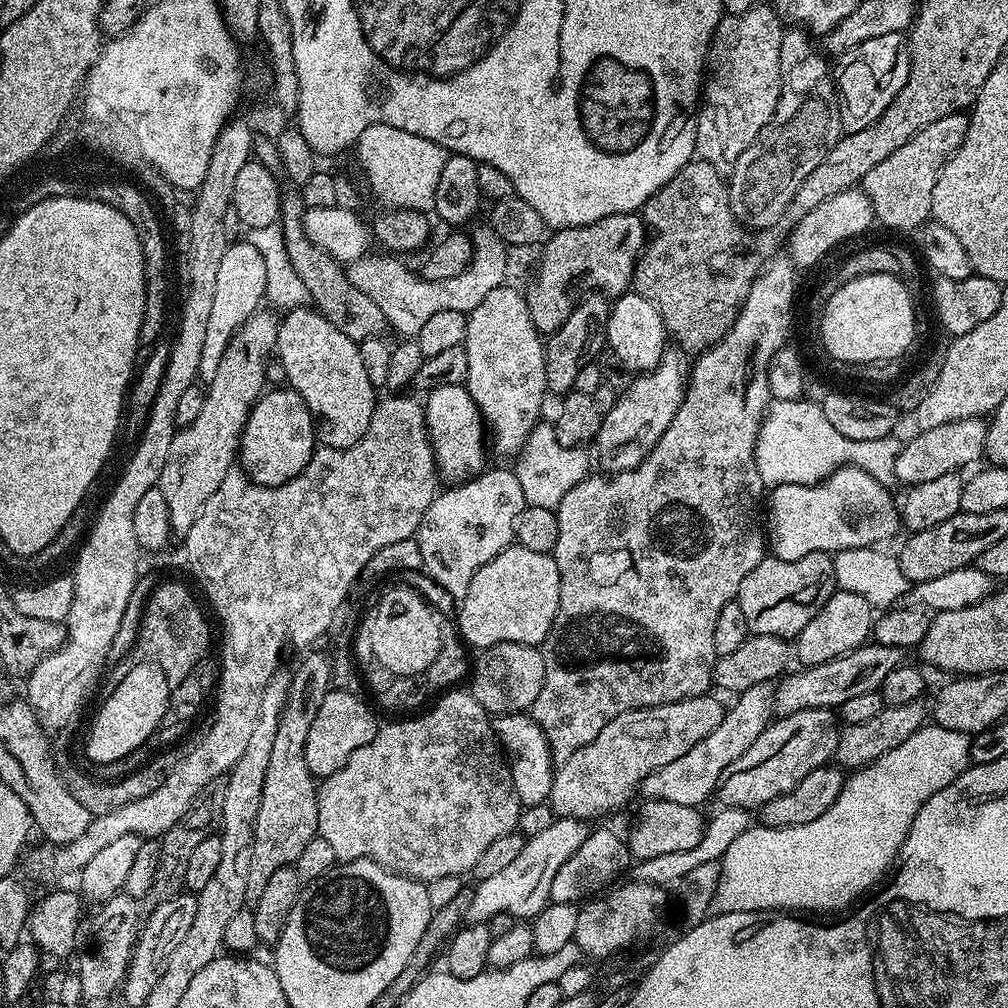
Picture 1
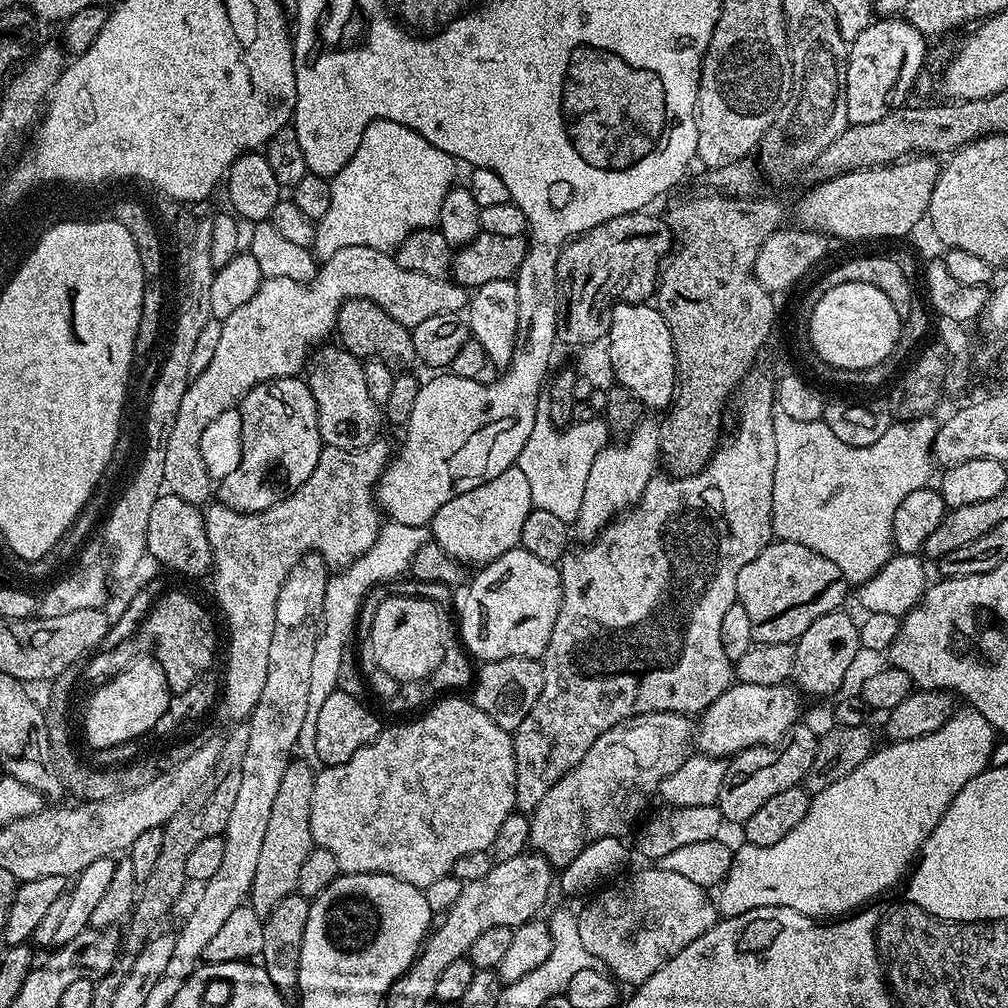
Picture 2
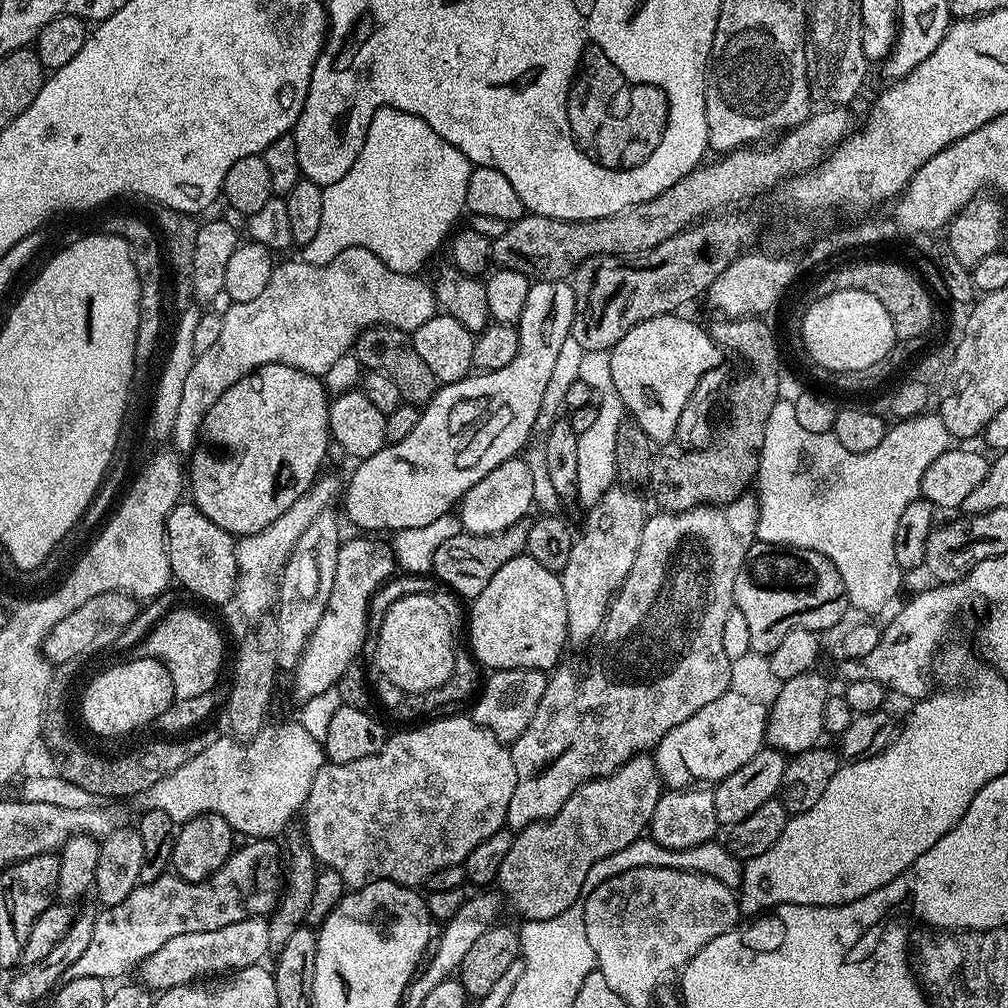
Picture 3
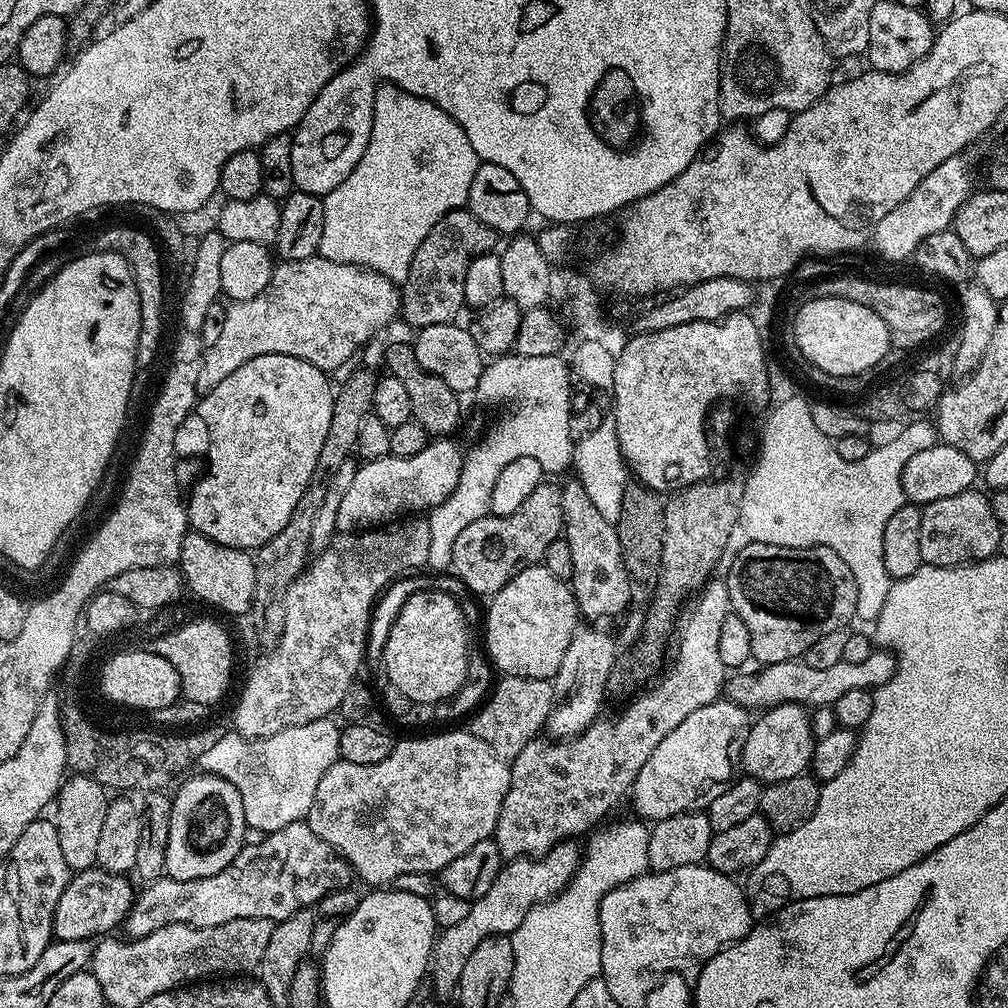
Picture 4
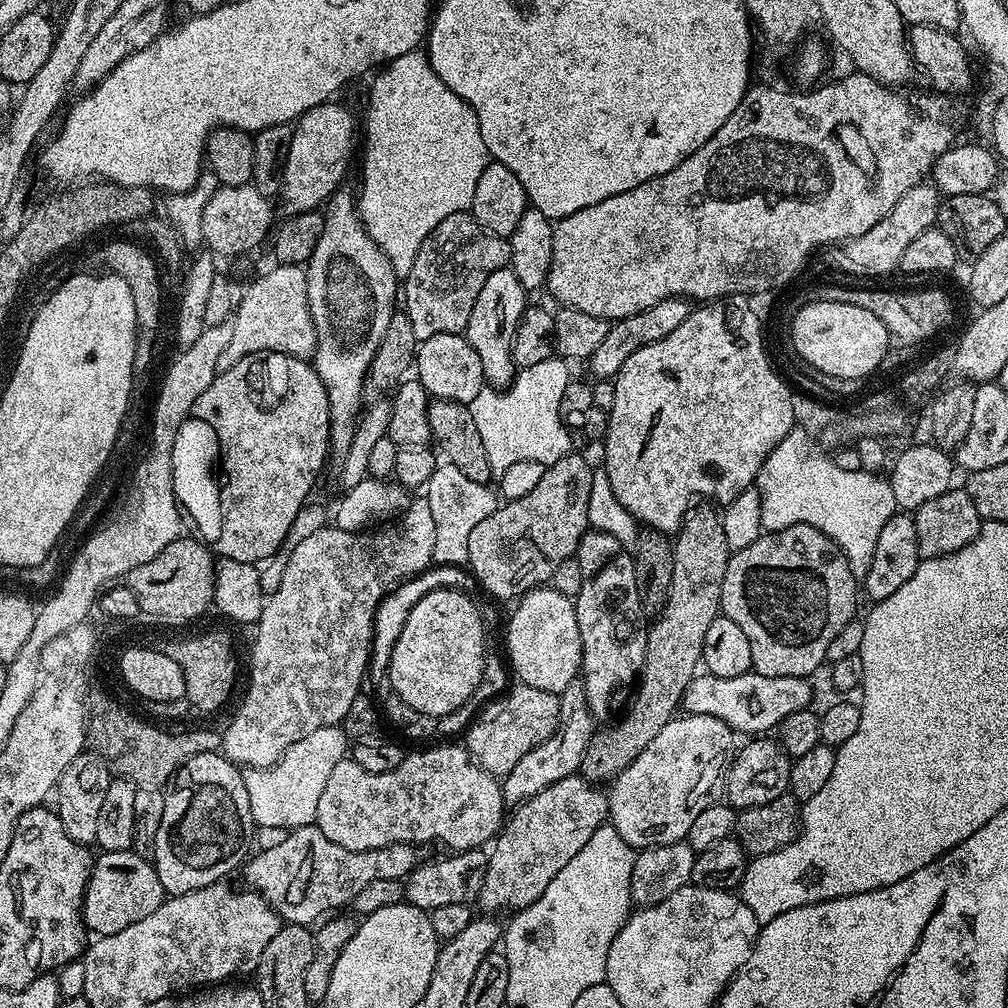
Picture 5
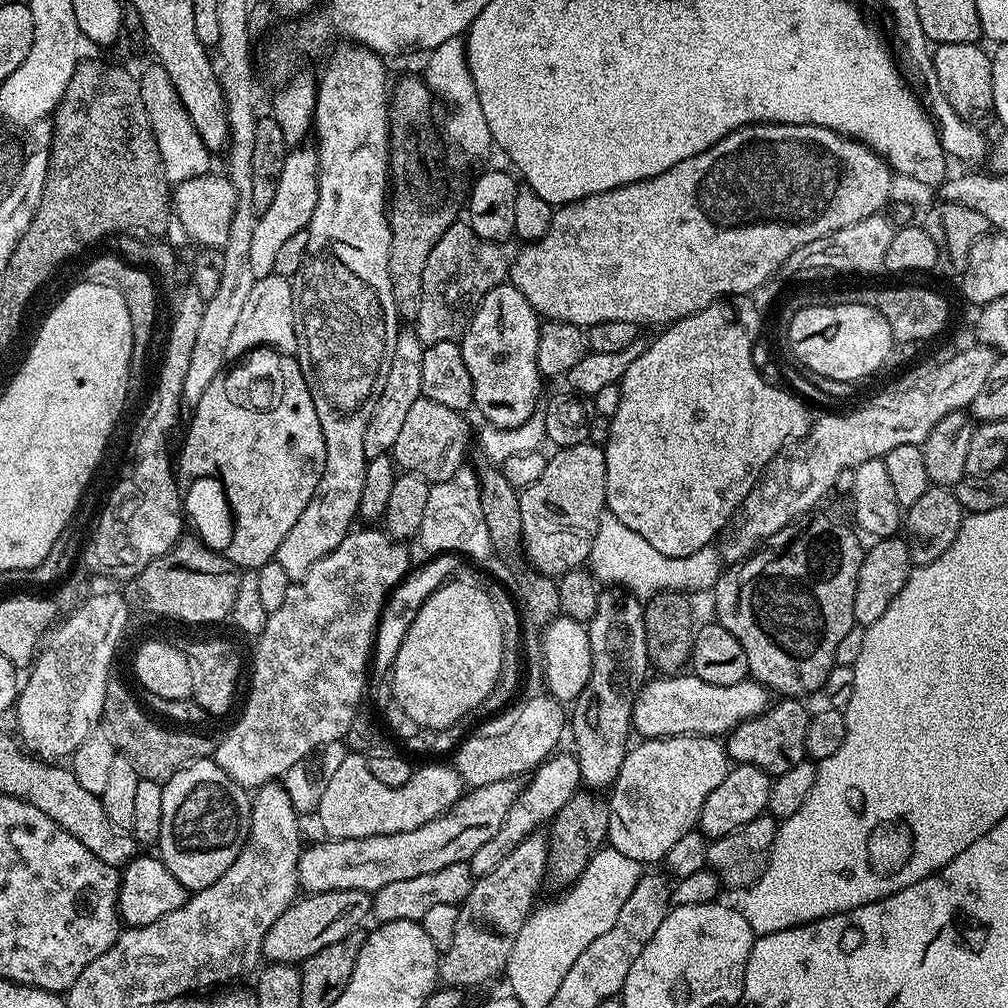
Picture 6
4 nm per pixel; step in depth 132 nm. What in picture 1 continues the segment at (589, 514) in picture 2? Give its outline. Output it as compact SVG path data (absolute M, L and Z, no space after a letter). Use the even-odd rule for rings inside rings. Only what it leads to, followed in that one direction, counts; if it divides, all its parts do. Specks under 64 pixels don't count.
M665 350L658 366L637 375L625 392L619 393L616 404L600 417L600 429L594 441L594 448L600 451L600 464L605 473L629 472L637 468L654 450L658 438L666 434L678 406L684 401L686 387L686 364L680 361L679 351Z

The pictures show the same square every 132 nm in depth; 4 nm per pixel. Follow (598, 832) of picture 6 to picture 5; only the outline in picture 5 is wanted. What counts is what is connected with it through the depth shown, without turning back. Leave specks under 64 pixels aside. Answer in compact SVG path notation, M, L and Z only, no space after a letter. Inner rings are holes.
M693 506L684 515L684 523L680 525L679 532L675 533L672 546L674 574L670 574L668 601L664 603L663 608L659 609L657 616L660 617L656 621L654 619L651 621L648 630L646 658L638 677L640 689L633 694L632 701L629 702L628 709L620 720L620 725L612 724L601 732L600 729L593 731L590 746L586 746L586 754L580 763L579 775L585 780L611 782L620 775L622 770L626 770L626 766L630 766L630 762L634 762L634 758L638 758L638 754L642 754L642 750L646 750L646 746L654 742L658 730L662 730L662 726L666 726L677 715L684 699L686 686L690 686L693 676L697 675L701 667L704 659L702 646L706 642L706 630L710 630L710 622L714 622L714 618L721 615L722 578L726 574L730 555L724 522L721 513L715 510L717 511L712 506Z

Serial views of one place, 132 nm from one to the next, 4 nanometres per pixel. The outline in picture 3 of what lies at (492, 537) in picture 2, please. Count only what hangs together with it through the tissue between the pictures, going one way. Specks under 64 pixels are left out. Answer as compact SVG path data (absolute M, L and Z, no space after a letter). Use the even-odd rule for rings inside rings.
M513 458L494 466L482 482L474 482L458 505L460 527L472 536L505 532L510 526L525 519L536 500L536 476L524 458Z

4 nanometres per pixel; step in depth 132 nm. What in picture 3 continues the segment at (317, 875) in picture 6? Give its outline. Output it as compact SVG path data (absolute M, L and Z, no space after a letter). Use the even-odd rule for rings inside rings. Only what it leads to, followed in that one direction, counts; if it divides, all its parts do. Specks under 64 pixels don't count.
M253 839L245 848L237 847L228 861L209 878L198 883L184 880L175 874L159 876L154 882L138 885L122 902L107 905L97 915L94 922L94 934L86 945L86 950L78 957L78 962L70 966L67 979L98 978L111 982L115 976L124 976L128 971L139 969L147 956L154 954L161 946L166 946L170 938L178 934L198 934L206 930L222 930L222 926L230 926L234 922L242 922L251 916L267 917L276 907L278 899L278 876L276 880L276 843L275 839Z

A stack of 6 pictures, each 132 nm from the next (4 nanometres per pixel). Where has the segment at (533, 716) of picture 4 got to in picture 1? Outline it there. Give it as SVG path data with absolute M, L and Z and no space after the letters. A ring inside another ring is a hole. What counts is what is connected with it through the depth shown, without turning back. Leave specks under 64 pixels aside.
M502 642L479 649L470 668L470 691L473 698L493 717L509 716L515 712L527 713L534 706L542 690L546 674L544 653L539 647L518 642Z

